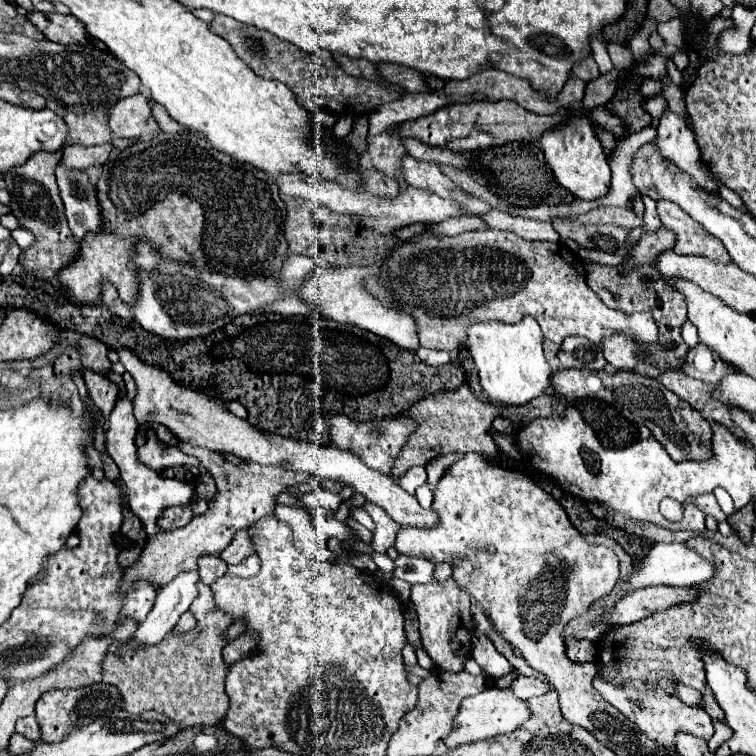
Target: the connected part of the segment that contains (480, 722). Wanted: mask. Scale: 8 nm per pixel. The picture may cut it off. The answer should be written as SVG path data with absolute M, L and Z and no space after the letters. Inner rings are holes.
M487 688L483 690L481 694L477 696L471 696L471 698L465 698L461 702L461 708L459 708L459 714L455 716L455 722L453 722L453 730L451 734L447 736L445 740L445 746L447 748L459 748L463 744L471 744L471 742L479 742L481 738L487 740L487 738L493 738L497 734L509 734L513 732L515 728L519 728L525 720L529 720L529 714L527 712L527 704L523 700L519 700L517 696L513 696L513 692L507 688L507 690L499 690L499 688Z

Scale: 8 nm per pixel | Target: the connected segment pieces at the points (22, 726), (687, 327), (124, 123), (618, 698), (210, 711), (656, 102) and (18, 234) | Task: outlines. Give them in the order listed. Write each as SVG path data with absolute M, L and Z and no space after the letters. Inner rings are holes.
M35 714L17 720L15 732L19 732L22 736L29 740L39 740L39 724L35 720Z
M687 320L685 324L683 324L683 328L681 328L681 336L683 336L683 340L685 340L685 344L689 346L689 348L693 348L693 346L697 346L699 344L699 338L697 338L697 328Z
M143 94L123 98L109 110L109 124L119 138L143 138L159 132L159 124L153 118L153 100Z
M595 676L593 680L595 688L601 692L601 696L611 702L623 716L627 716L631 722L635 722L639 726L639 730L655 740L659 746L667 748L667 750L673 750L675 748L675 736L679 732L685 732L685 734L693 734L697 738L703 738L703 740L711 740L711 736L715 734L715 728L713 728L713 722L711 718L707 716L707 712L703 712L701 708L693 708L693 706L687 706L683 704L681 700L677 698L671 698L667 696L661 688L655 688L653 692L639 692L635 688L621 688L621 686L615 686L615 684L609 684L609 682L603 682L599 676Z
M201 582L191 612L197 618L197 626L191 632L183 636L167 634L159 644L143 648L143 652L135 652L135 656L127 656L127 660L111 660L111 656L105 656L103 682L121 690L125 710L157 710L177 720L182 729L195 725L213 726L225 718L229 710L225 694L225 676L229 666L221 658L225 646L221 632L229 628L231 618L215 610L211 588Z
M663 96L647 98L647 112L649 112L653 118L659 118L665 110L667 110L667 100L665 100Z
M17 228L11 232L12 238L16 241L21 249L26 249L34 242L34 236L31 232Z

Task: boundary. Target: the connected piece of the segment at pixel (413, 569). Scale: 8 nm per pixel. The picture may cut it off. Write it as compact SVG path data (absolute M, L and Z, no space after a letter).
M399 556L395 560L395 578L407 580L409 584L435 584L435 564L427 558Z

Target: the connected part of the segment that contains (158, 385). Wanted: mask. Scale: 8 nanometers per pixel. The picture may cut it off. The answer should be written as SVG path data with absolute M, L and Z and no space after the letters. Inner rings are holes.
M119 350L119 360L137 384L137 396L135 396L133 408L135 408L135 420L139 420L139 426L145 426L147 422L159 422L159 424L165 424L175 436L179 436L179 440L185 440L187 444L203 446L219 454L221 452L233 454L233 456L239 456L243 460L251 460L257 464L285 466L287 470L293 470L293 472L307 472L317 478L337 480L349 486L351 490L363 494L367 502L383 508L391 516L391 520L395 520L399 526L423 528L423 530L439 526L439 514L435 510L421 508L415 496L399 488L389 476L383 476L367 468L355 454L341 450L333 444L317 446L311 442L285 438L285 436L277 436L277 434L269 434L259 428L253 428L247 420L239 420L229 410L217 406L203 394L197 394L189 388L175 384L167 372L153 366L145 366L131 350Z

